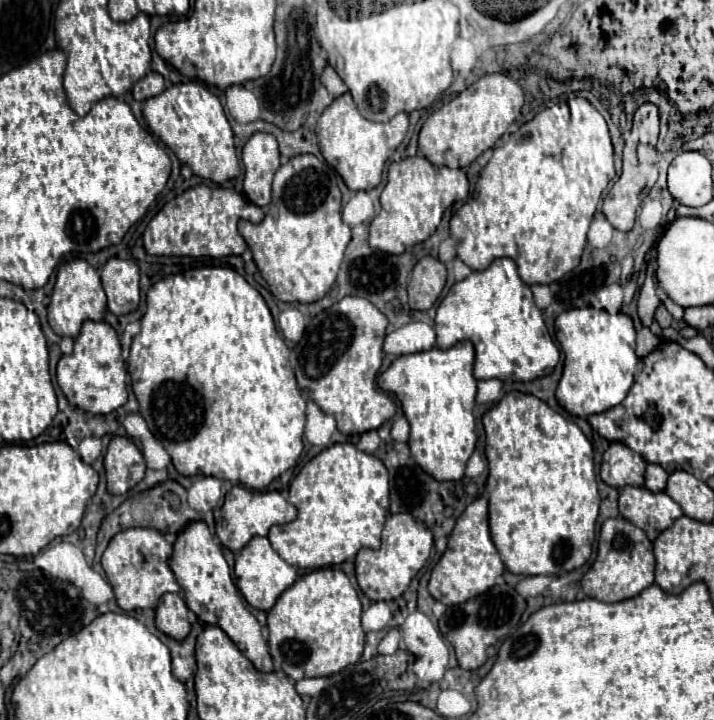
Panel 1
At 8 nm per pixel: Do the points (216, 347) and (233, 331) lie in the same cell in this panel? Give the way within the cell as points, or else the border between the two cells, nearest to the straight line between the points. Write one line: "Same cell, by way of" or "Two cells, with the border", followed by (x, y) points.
Same cell, by way of (220, 335)

